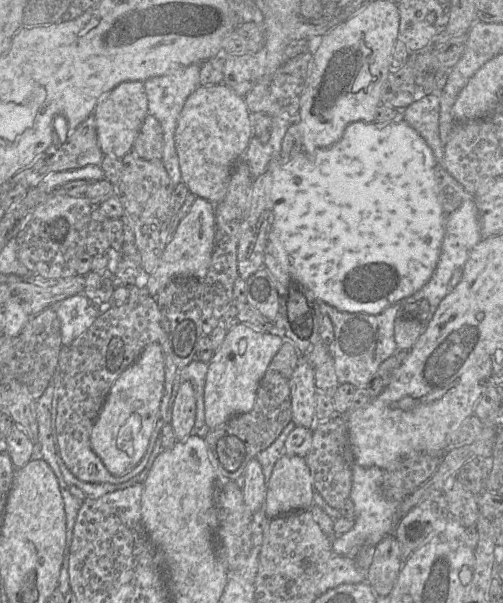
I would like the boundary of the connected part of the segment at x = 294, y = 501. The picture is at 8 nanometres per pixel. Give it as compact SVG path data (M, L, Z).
M282 454L267 482L265 514L269 520L313 505L312 478L305 459Z

